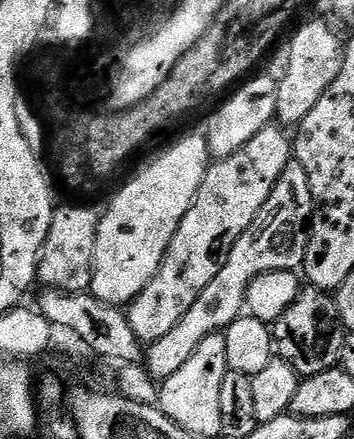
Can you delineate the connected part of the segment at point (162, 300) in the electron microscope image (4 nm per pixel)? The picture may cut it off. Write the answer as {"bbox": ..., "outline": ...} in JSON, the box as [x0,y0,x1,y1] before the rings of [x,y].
{"bbox":[127,126,291,345],"outline":[[[281,126],[259,130],[243,150],[235,150],[235,154],[210,163],[195,202],[191,210],[183,214],[183,222],[179,222],[179,230],[175,230],[155,278],[127,305],[131,334],[135,334],[142,345],[159,342],[159,338],[195,306],[199,294],[203,294],[209,283],[215,282],[215,274],[223,270],[235,242],[239,242],[247,226],[251,226],[259,210],[263,210],[263,202],[271,198],[279,174],[283,174],[291,159],[291,136],[284,131],[288,132]]]}

